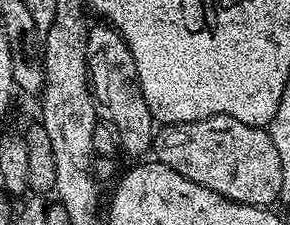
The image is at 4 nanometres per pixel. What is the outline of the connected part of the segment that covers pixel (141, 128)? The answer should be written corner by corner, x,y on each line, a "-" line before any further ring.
98,22
102,24
93,25
90,28
90,37
88,38
88,42
86,43
86,65
88,66
88,78
90,79
90,93
92,94
92,98
94,99
94,105
96,106
96,114
98,115
99,120
103,120
104,122
109,122
111,126
116,126
116,131
120,134
120,146
122,147
122,152
125,155
130,156
138,156
134,158
142,158
142,156
151,151
154,147
154,137
156,135
156,121
154,119
154,115
152,114
152,110
148,110
148,102
144,98
144,90
140,86
140,78
136,74
136,58
132,58
132,50
128,50
128,42
124,42
124,38
118,33
117,28
111,26
106,22

